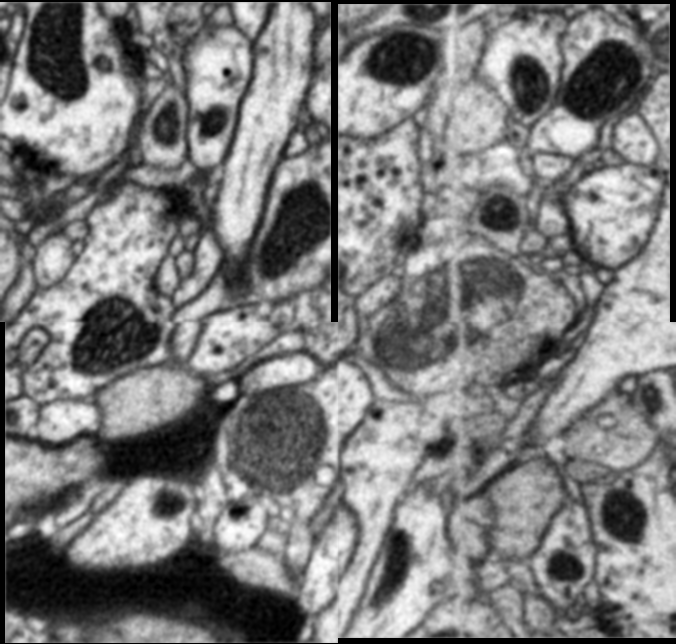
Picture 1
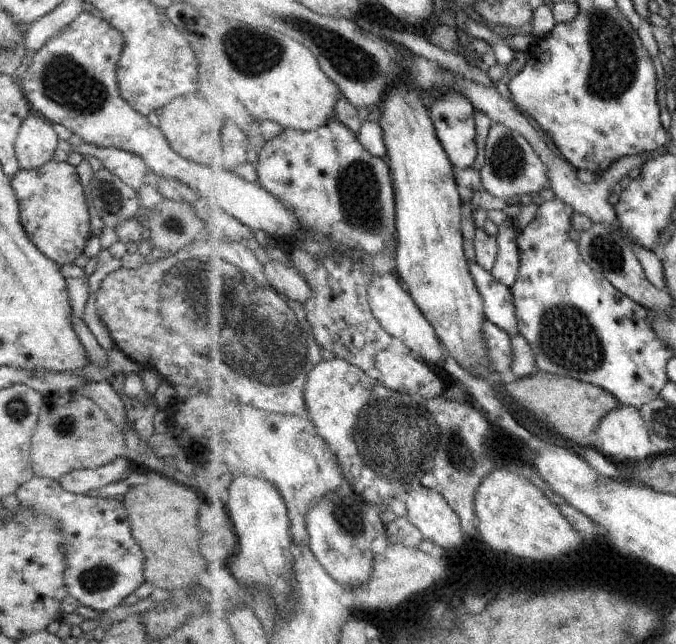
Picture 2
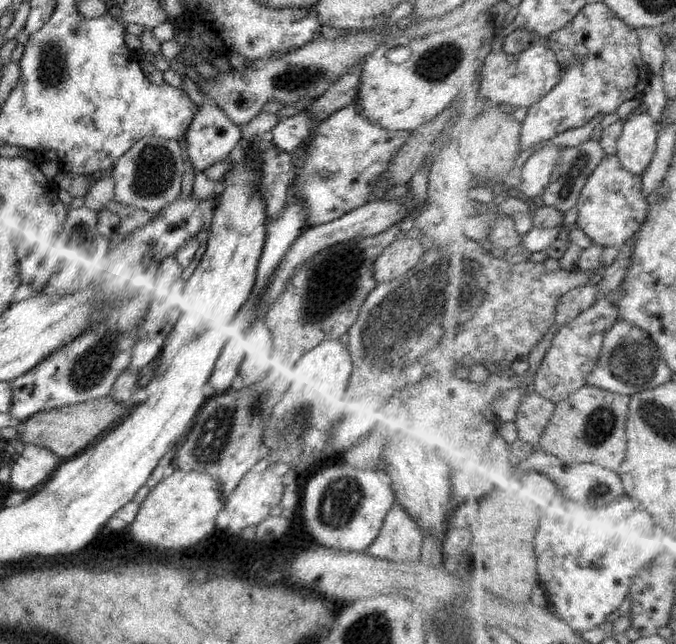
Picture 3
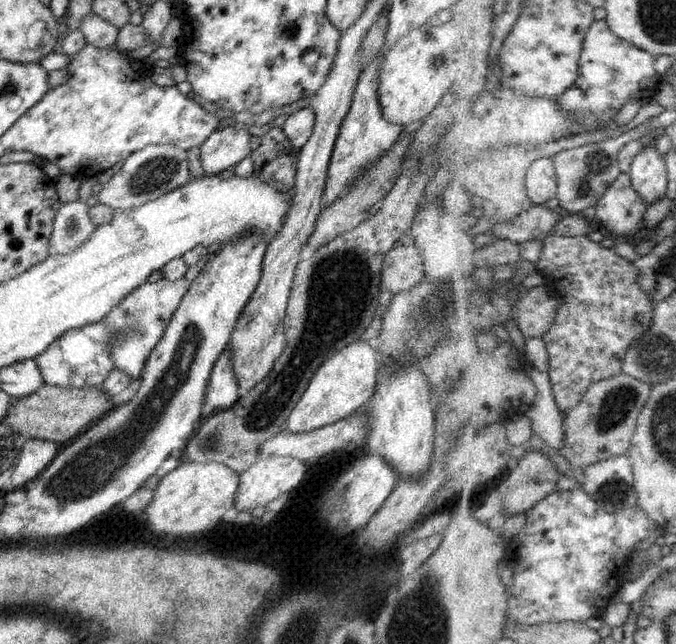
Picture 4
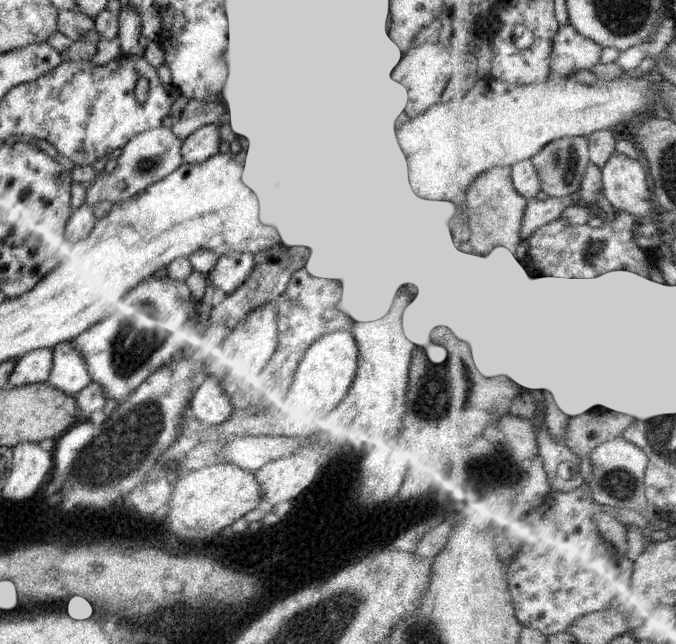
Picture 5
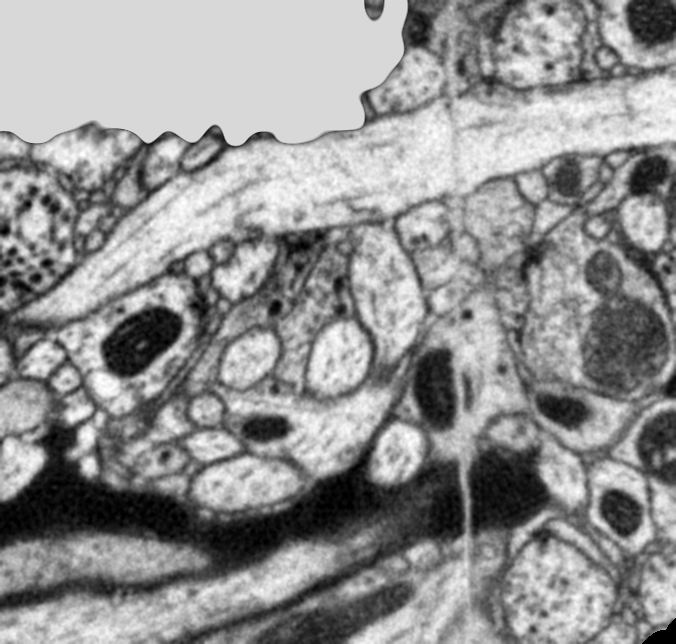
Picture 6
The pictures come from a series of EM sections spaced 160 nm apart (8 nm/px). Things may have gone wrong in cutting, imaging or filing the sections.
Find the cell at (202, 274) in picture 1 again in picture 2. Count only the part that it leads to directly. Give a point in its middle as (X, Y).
(499, 307)

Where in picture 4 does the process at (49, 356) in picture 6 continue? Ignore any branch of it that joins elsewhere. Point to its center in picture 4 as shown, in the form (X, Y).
(20, 379)

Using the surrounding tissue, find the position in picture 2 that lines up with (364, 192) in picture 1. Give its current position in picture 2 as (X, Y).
(305, 189)

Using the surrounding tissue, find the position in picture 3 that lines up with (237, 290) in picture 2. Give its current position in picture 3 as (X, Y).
(432, 279)

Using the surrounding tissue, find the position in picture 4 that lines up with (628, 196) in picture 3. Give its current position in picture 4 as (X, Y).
(642, 206)

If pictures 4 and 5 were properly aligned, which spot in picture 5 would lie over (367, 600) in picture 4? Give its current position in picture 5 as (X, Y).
(382, 600)

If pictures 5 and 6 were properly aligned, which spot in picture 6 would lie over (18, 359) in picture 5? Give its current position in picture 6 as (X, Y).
(16, 354)

